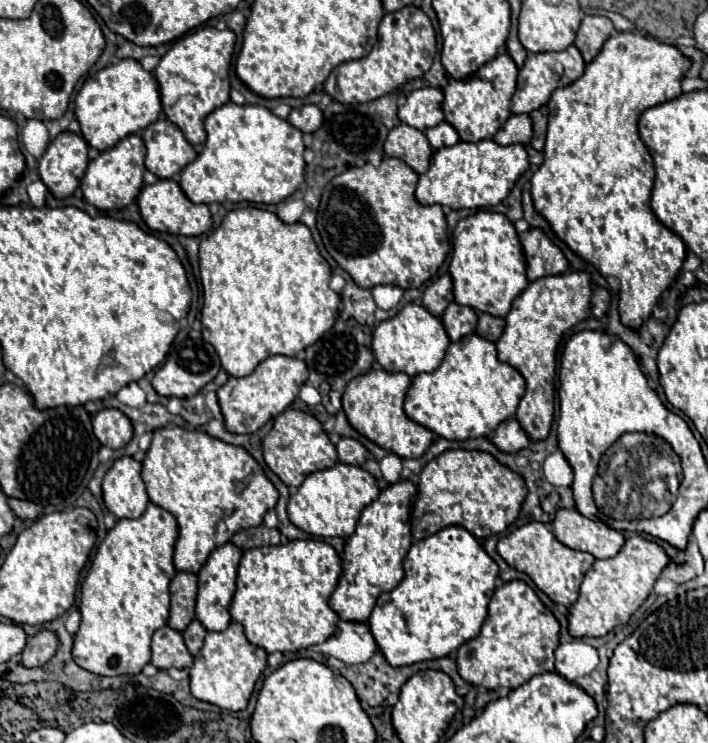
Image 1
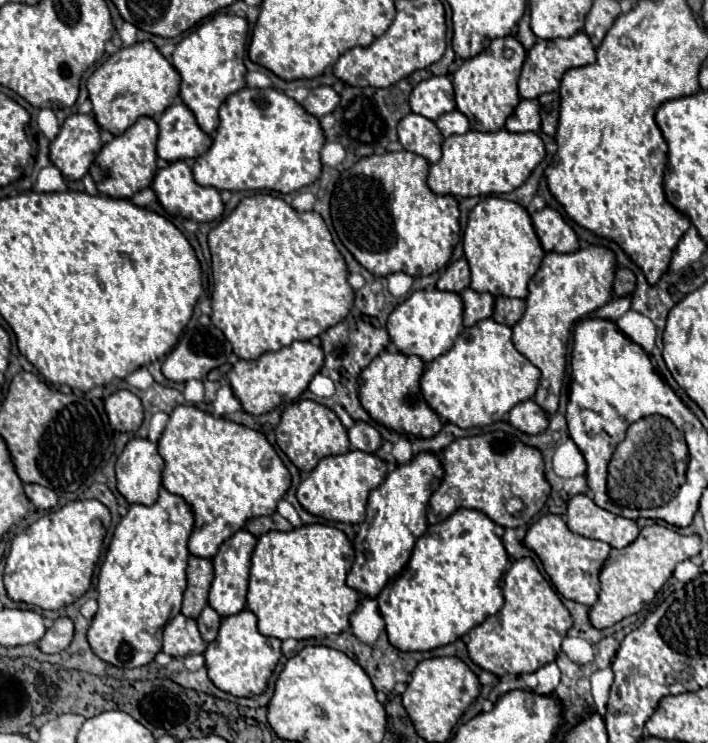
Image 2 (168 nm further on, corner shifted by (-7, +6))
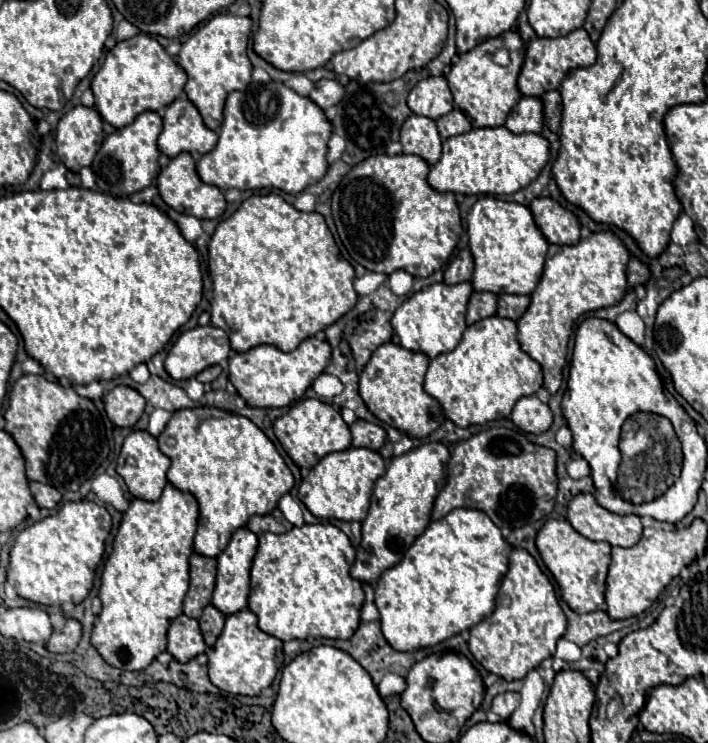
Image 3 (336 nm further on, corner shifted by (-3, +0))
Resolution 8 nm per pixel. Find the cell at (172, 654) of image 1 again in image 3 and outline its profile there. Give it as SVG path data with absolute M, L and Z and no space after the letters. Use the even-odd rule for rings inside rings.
M180 614L168 630L168 652L178 662L190 662L206 650L206 642L200 632L200 624L186 614Z

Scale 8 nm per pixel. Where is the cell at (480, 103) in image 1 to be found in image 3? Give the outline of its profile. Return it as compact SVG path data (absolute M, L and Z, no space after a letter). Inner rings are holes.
M504 32L496 38L484 40L480 46L476 46L470 52L460 54L458 60L454 60L454 64L450 66L446 80L448 80L450 92L454 96L454 106L472 118L474 128L484 128L484 126L496 128L506 122L506 116L510 114L510 110L516 106L516 102L522 96L516 80L518 80L518 74L520 74L520 68L524 62L524 50L526 50L526 44L518 32ZM498 48L508 50L508 54L510 54L508 66L494 64L492 54Z

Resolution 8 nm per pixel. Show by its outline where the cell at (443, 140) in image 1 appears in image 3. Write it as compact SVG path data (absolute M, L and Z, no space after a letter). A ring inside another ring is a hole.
M452 110L450 114L438 118L436 120L436 126L438 126L438 132L440 132L440 136L444 140L450 138L450 136L458 136L458 134L464 134L464 132L470 132L472 130L470 120L460 110Z

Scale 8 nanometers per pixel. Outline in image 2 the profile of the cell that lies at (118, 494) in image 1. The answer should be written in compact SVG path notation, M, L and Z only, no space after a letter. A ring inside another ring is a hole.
M132 438L116 460L116 488L126 502L152 506L158 500L162 468L156 444Z

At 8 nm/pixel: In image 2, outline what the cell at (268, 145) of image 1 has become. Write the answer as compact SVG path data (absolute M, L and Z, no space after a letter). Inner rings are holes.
M242 88L220 106L220 126L212 146L192 164L194 180L216 190L268 190L296 192L312 184L322 170L320 150L324 132L318 118L308 114L296 100L274 88Z

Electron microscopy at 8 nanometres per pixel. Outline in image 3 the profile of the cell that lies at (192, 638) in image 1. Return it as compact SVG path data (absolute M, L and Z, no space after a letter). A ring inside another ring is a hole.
M208 604L204 608L204 614L200 618L200 628L202 628L204 640L208 646L212 646L216 642L216 638L220 636L222 628L224 628L224 620L226 620L226 616L220 614L220 610L216 610L216 606Z

